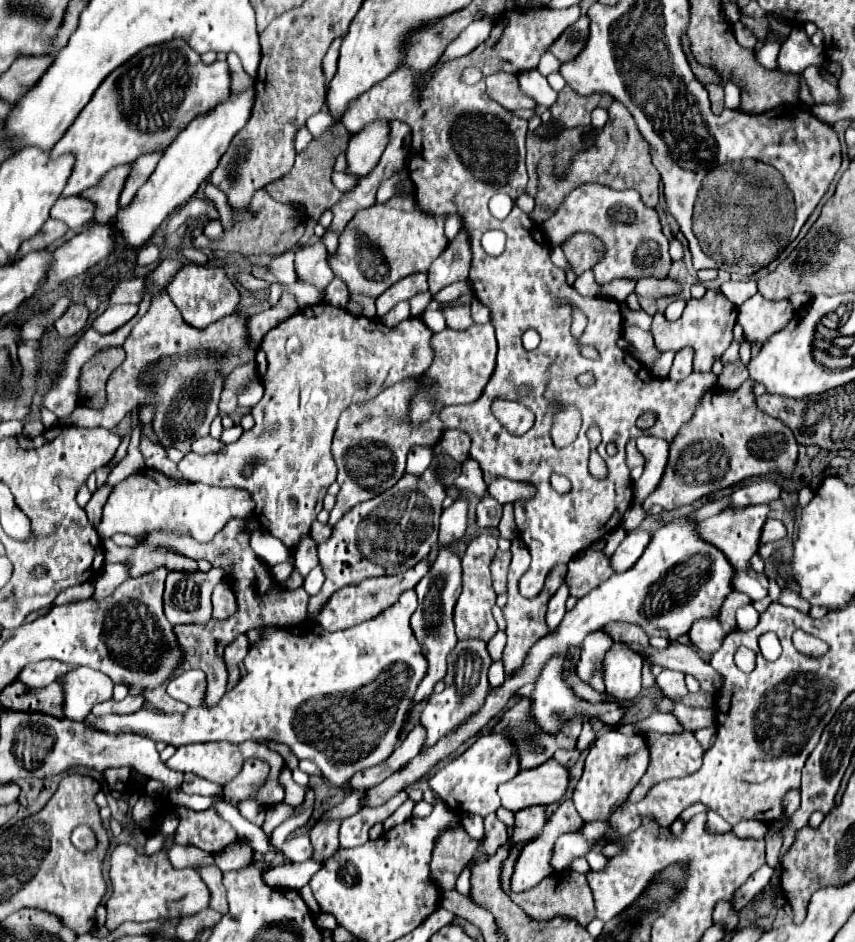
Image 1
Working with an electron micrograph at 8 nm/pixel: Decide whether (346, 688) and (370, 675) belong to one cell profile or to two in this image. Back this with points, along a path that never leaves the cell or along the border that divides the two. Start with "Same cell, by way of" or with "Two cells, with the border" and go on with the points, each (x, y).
Same cell, by way of (357, 675)

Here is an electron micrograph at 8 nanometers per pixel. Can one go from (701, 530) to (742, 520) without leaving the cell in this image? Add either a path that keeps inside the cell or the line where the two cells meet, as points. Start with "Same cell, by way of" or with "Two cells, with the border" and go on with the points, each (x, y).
Same cell, by way of (722, 525)

